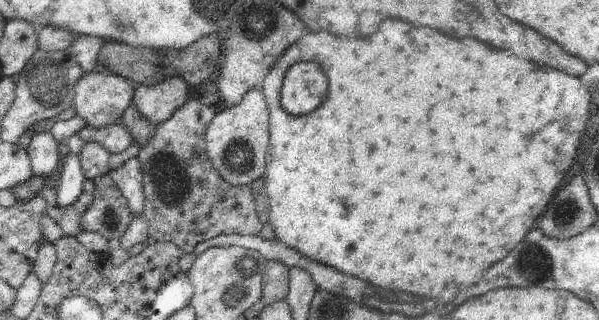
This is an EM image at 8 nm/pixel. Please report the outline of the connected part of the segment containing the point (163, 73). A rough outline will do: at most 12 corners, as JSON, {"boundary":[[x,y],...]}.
{"boundary":[[218,34],[190,47],[145,49],[109,41],[98,67],[146,87],[182,77],[213,82]]}

